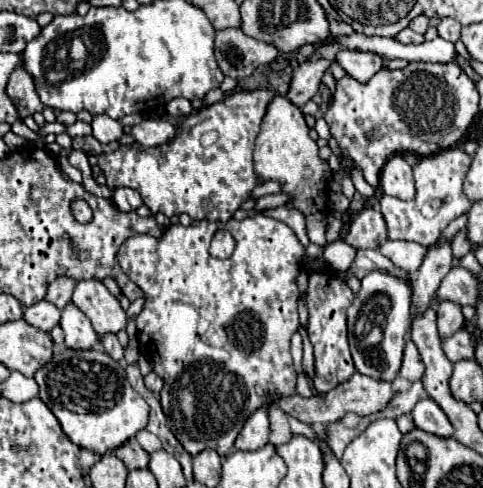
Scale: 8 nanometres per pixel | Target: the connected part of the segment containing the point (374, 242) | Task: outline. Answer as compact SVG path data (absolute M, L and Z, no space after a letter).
M366 207L354 215L348 235L344 237L356 249L378 249L388 239L386 221L374 207Z

